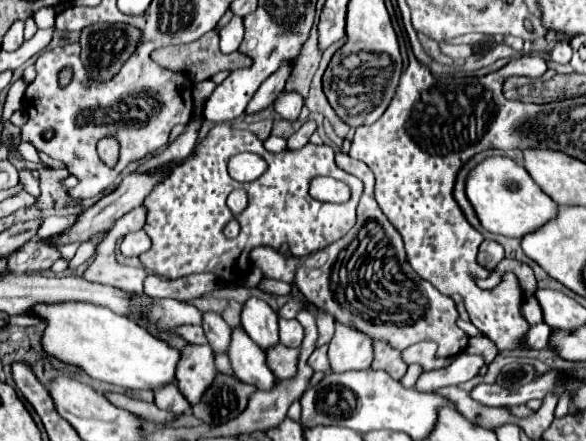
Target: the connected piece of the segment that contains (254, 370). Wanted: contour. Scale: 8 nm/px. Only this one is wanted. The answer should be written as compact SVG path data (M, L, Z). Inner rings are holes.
M231 327L231 333L231 349L227 349L227 357L235 377L257 389L271 389L275 385L275 375L265 365L263 349L259 349L241 327Z

